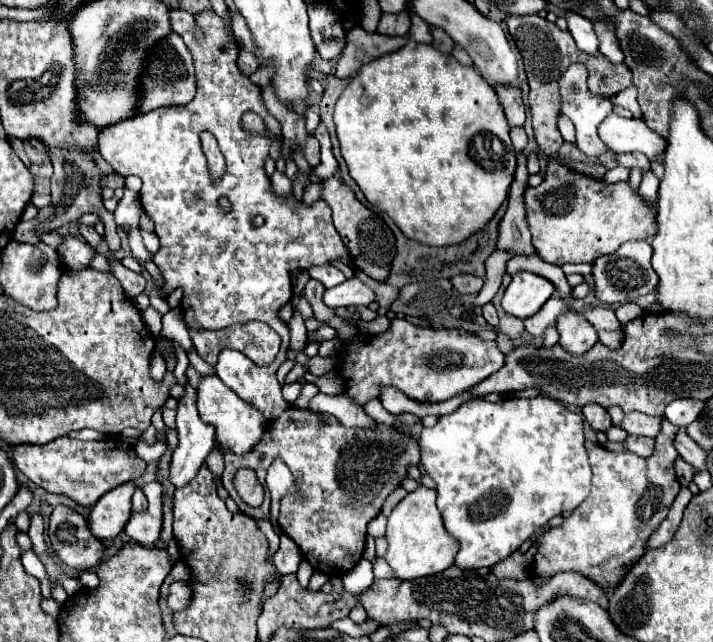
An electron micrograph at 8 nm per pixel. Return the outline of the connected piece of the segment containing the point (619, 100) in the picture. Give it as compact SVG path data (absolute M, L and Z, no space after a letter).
M631 85L629 88L619 92L615 96L611 97L613 104L622 106L633 113L633 117L641 118L640 106L637 102L637 88Z

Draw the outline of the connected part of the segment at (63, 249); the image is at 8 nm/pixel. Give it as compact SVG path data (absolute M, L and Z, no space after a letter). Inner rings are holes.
M67 236L65 244L59 246L57 252L62 265L68 270L87 268L93 260L93 248L73 236Z

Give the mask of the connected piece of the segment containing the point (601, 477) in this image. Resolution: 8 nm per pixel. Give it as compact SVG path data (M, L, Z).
M669 420L661 422L661 432L655 438L657 448L651 458L641 458L633 452L607 452L597 442L587 442L589 464L593 468L591 494L559 528L539 536L533 574L551 578L557 572L573 570L593 578L605 594L611 594L645 554L645 542L667 518L681 488L673 468L673 460L679 456L673 446L675 432L677 426Z

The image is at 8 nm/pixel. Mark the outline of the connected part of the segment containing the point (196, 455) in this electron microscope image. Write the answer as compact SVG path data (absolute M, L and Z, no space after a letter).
M189 384L185 386L185 394L177 406L177 434L179 434L179 446L173 450L169 466L169 480L175 490L191 482L191 478L197 474L209 452L215 448L215 428L201 422L196 408L196 390Z

